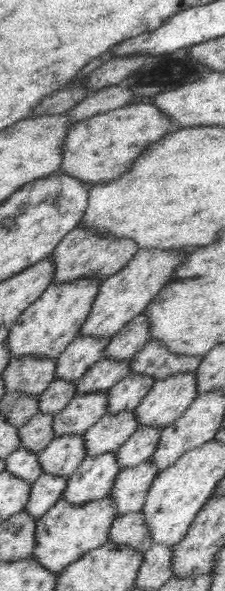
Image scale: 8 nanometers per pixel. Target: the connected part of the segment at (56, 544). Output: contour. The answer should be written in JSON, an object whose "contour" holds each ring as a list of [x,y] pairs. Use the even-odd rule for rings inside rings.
{"contour":[[[111,496],[77,505],[59,500],[36,520],[37,545],[32,555],[43,567],[59,575],[69,564],[77,562],[84,553],[107,543],[111,523],[117,518],[115,500]]]}

